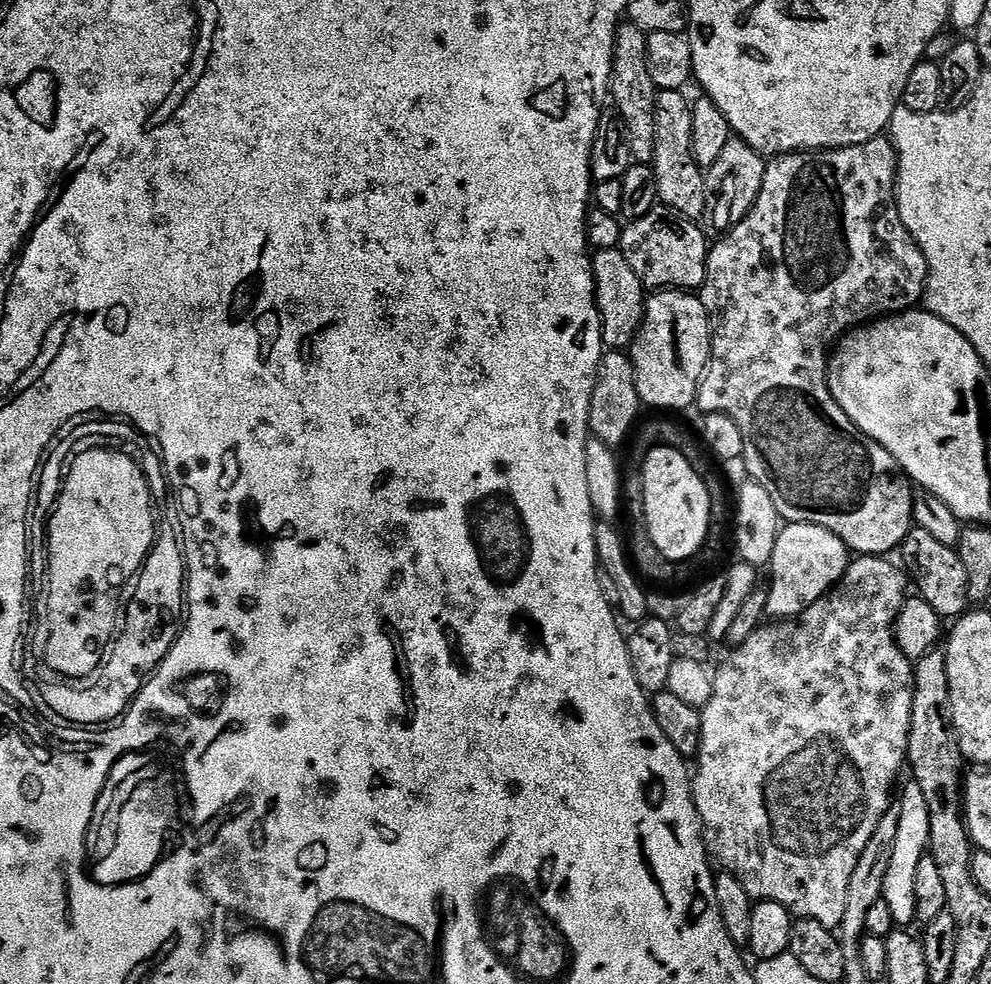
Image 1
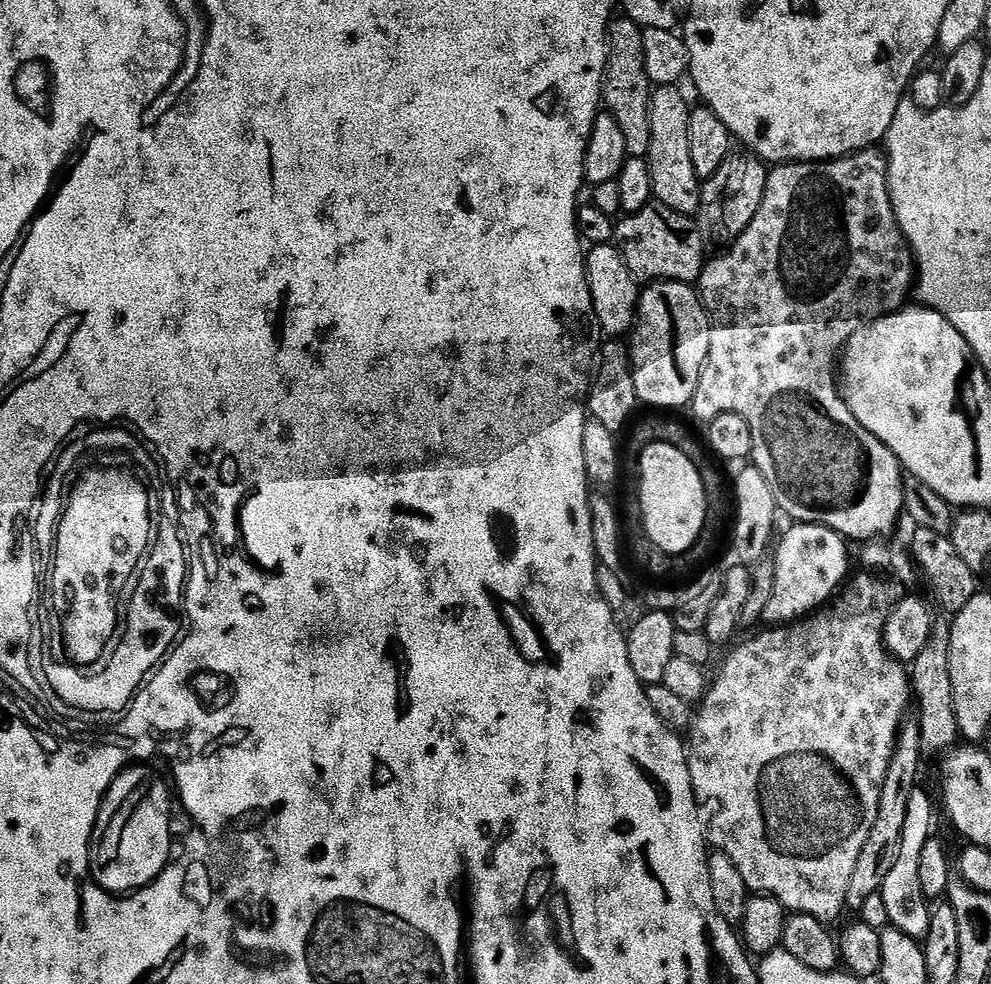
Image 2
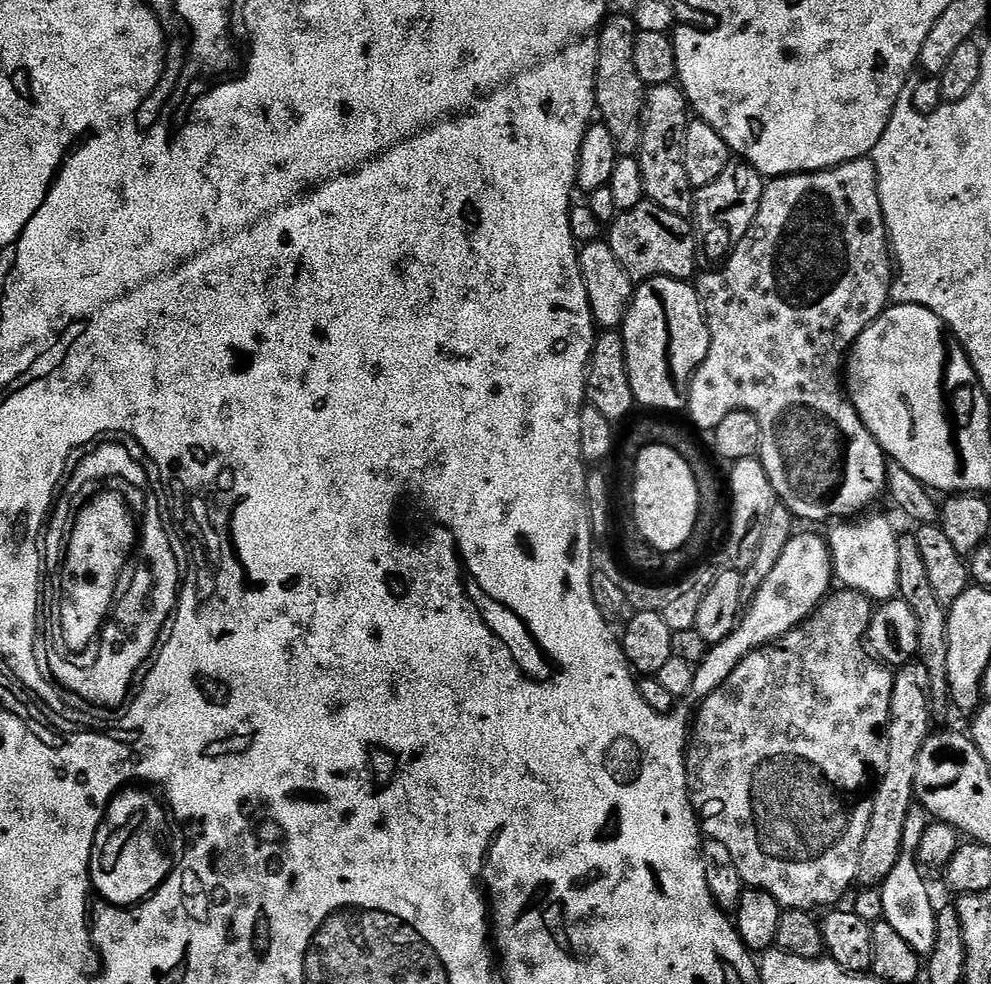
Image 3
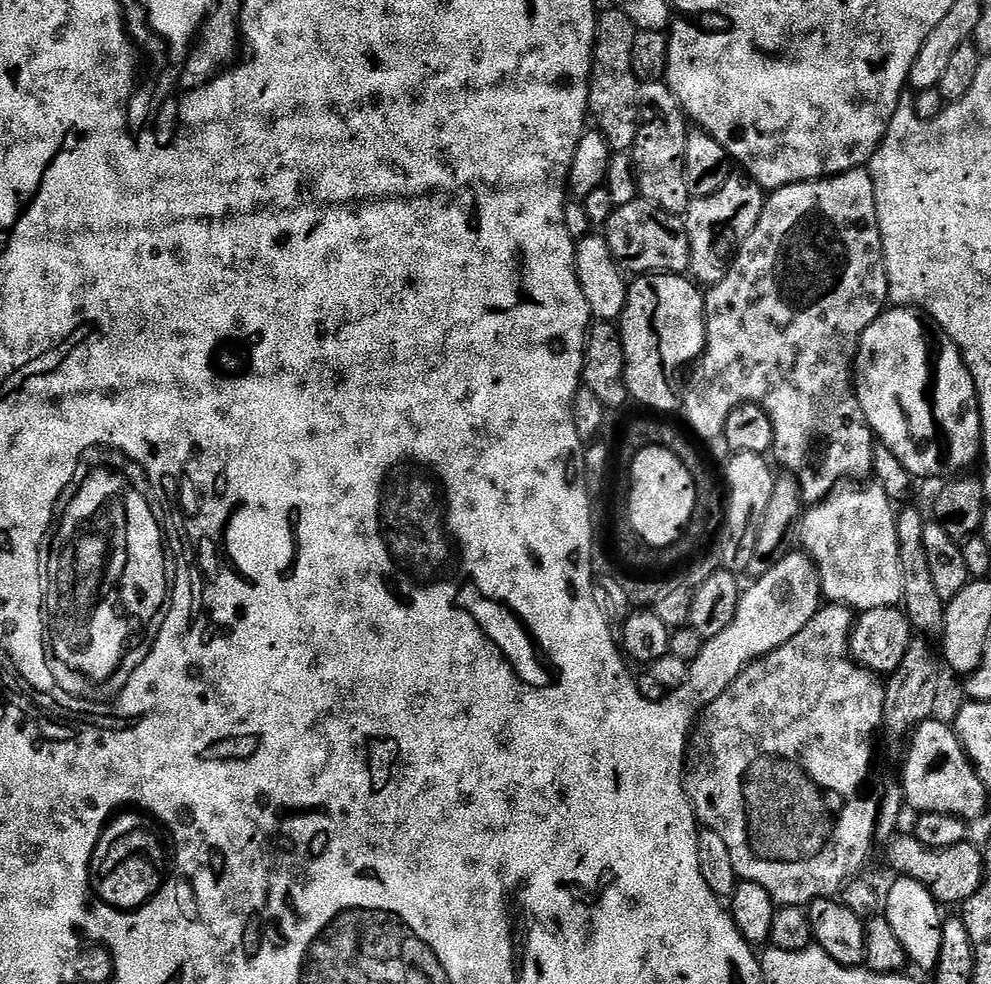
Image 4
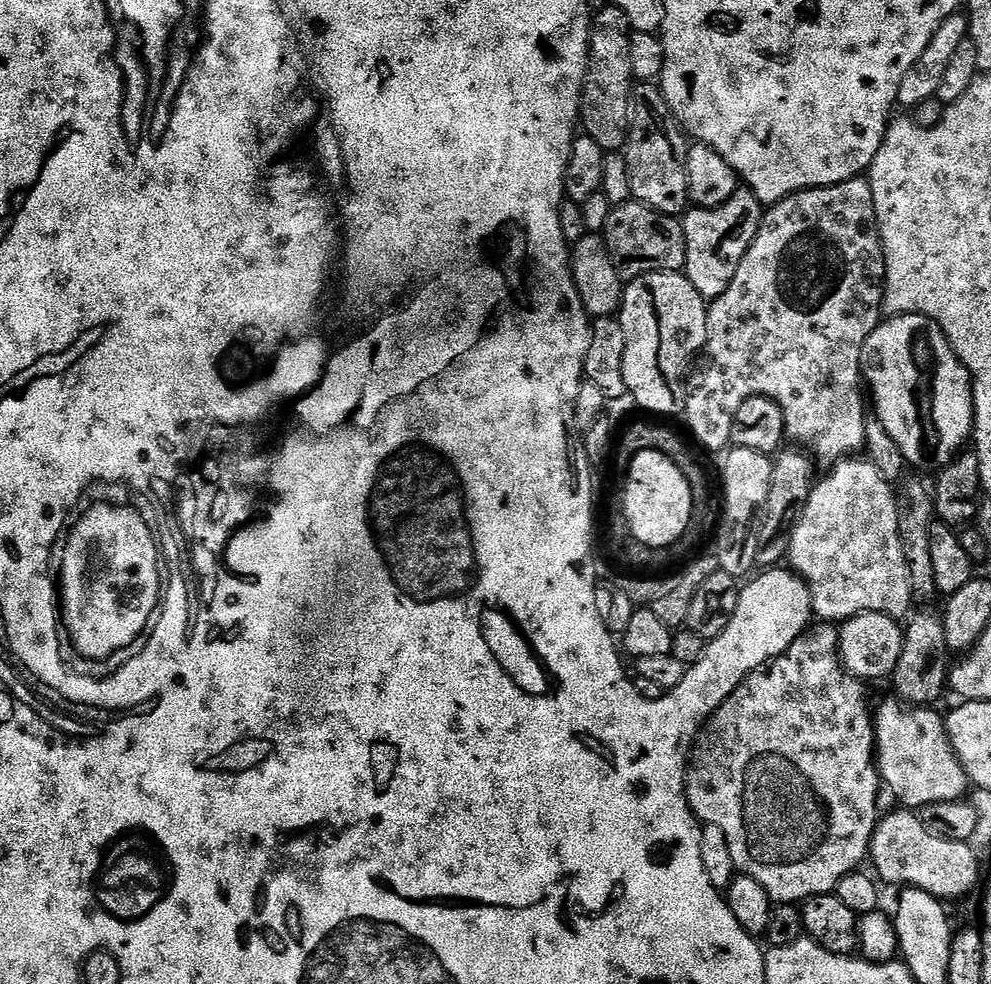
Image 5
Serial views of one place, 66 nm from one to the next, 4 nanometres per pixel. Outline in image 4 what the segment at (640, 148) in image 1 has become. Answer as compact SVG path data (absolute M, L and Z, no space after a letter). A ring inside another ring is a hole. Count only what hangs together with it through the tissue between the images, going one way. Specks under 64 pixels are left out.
M619 7L612 8L609 12L601 11L596 25L596 49L592 55L592 81L588 87L588 107L591 119L596 119L595 131L604 135L606 142L612 147L613 153L631 153L634 138L638 134L640 125L640 110L636 106L640 84L634 74L634 38L637 34L634 22Z

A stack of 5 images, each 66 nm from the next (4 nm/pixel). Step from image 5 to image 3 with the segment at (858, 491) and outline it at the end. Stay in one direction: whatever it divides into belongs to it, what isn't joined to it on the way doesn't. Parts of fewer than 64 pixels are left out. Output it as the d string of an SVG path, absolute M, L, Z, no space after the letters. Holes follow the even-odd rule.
M865 515L847 522L836 522L826 532L828 549L832 551L832 571L844 588L860 592L873 602L893 599L898 586L898 532L884 516Z

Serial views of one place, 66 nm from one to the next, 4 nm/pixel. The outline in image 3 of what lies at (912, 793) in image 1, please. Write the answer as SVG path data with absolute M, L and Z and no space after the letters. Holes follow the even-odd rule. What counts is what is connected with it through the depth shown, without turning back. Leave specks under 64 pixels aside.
M913 806L906 818L904 851L900 853L894 870L890 870L884 883L879 885L882 894L882 910L884 911L883 920L890 926L894 926L894 930L898 930L900 937L906 938L906 942L910 942L910 946L914 946L914 950L922 958L927 958L934 950L936 914L938 911L937 905L932 905L932 896L928 893L928 884L924 881L923 874L920 873L922 865L916 858L916 851L922 842L922 834L929 823L928 813L919 806Z

